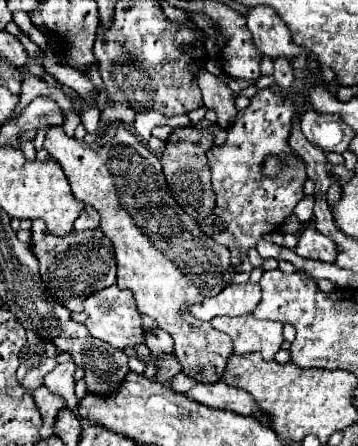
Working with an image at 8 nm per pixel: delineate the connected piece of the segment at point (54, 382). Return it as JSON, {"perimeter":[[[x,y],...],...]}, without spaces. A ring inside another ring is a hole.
{"perimeter":[[[61,363],[57,365],[47,377],[45,377],[45,387],[49,387],[49,391],[59,393],[61,397],[65,397],[67,407],[75,409],[77,407],[77,397],[75,397],[75,363]]]}

